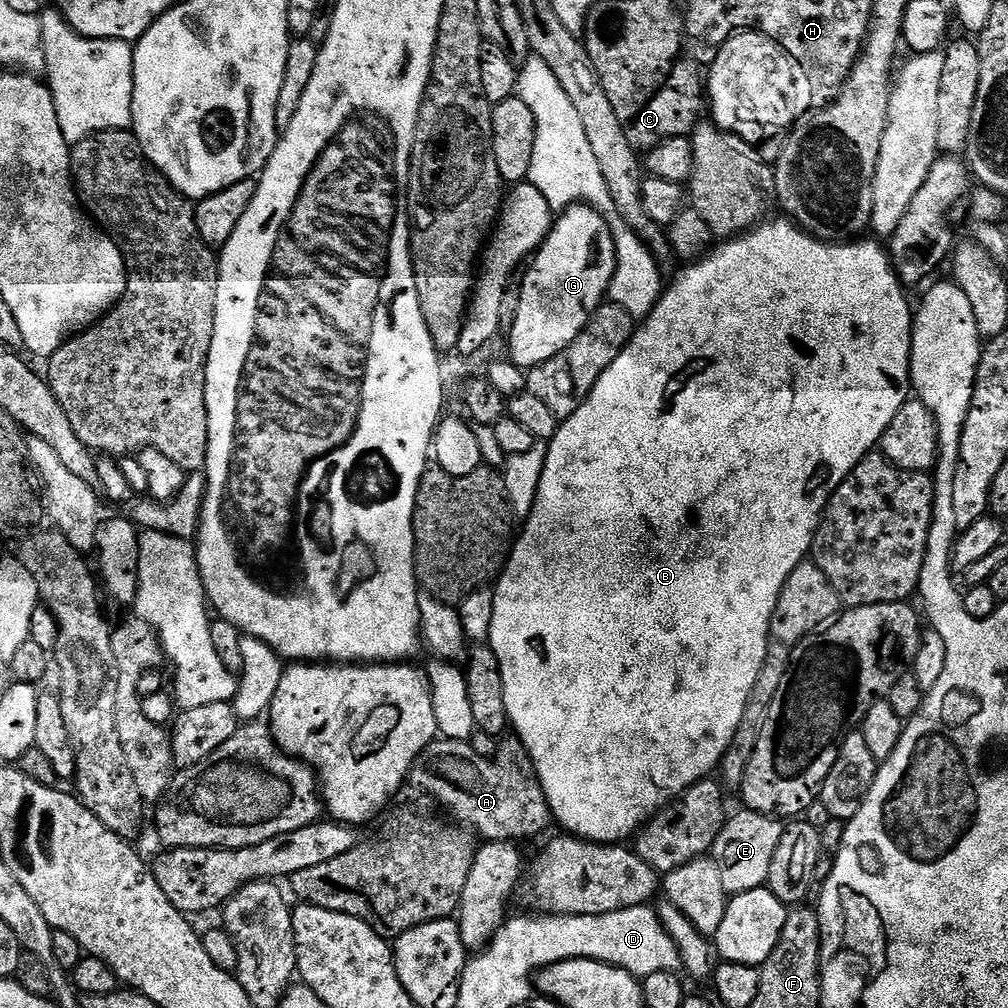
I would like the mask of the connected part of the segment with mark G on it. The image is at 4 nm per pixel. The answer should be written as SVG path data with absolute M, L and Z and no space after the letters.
M573 204L555 217L548 237L540 245L531 264L532 269L524 276L524 289L520 292L520 305L516 308L512 329L508 332L507 355L513 364L525 370L559 356L588 325L592 313L605 303L608 287L616 273L616 243L612 237L612 227L596 209L587 204Z

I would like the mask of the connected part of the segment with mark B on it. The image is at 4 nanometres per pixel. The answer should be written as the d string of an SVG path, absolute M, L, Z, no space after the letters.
M779 219L761 222L747 234L721 243L724 244L721 248L713 247L703 260L689 263L685 267L688 269L673 284L671 281L665 287L652 313L632 333L632 341L624 347L622 354L618 354L618 358L614 358L614 362L606 366L602 378L598 378L594 390L590 390L590 394L581 402L578 410L563 417L556 436L547 441L546 466L538 482L536 501L525 519L528 521L524 524L524 533L521 536L519 533L518 539L513 543L508 563L504 565L503 572L494 584L496 620L490 622L488 641L494 644L496 657L504 667L502 690L511 727L532 759L551 819L555 823L557 820L564 827L561 829L565 833L579 836L581 840L590 840L593 844L619 845L621 842L631 841L661 808L677 800L690 786L711 777L719 769L720 759L724 757L734 738L734 730L738 730L738 722L742 722L742 710L746 710L750 690L754 690L754 682L758 682L758 670L762 670L762 662L768 653L774 606L778 606L778 598L782 594L782 586L786 586L786 578L790 578L790 574L794 574L796 567L805 563L806 557L811 553L816 527L820 525L824 507L828 505L828 499L834 494L834 490L838 490L838 486L852 473L854 466L858 466L858 462L862 462L862 458L879 445L886 426L894 422L894 414L898 414L898 410L902 410L904 403L910 399L914 308L913 305L908 305L908 300L904 297L905 285L900 283L900 277L896 275L889 253L885 249L883 252L875 244L875 239L857 239L855 242L816 240L797 228L791 219Z

